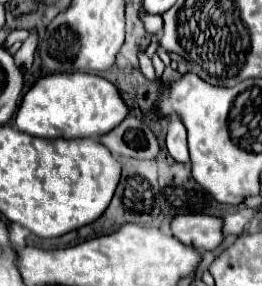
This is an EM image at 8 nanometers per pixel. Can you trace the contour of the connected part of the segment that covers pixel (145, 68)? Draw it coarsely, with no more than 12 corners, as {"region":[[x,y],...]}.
{"region":[[139,52],[139,68],[149,82],[157,82],[155,68],[145,52]]}

